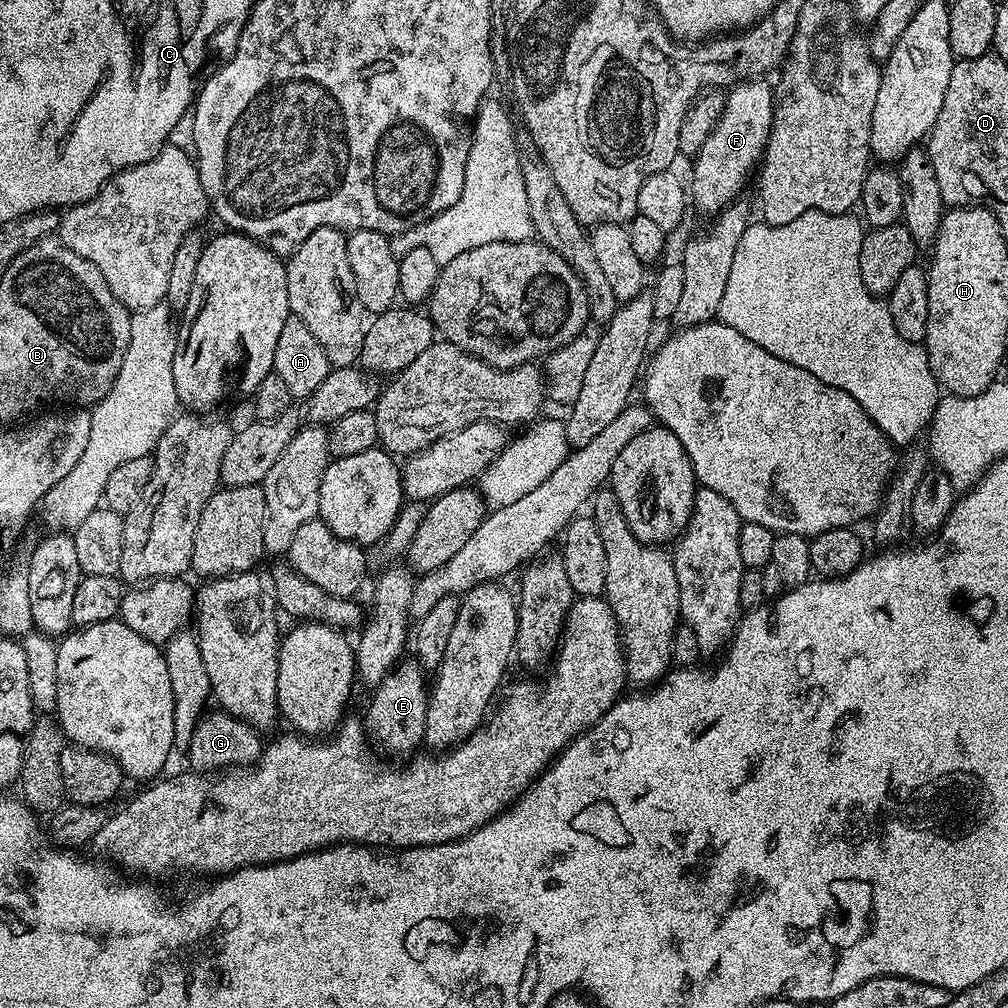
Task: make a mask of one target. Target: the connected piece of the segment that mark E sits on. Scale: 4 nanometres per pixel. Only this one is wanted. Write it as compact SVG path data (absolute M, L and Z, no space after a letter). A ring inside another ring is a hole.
M402 658L386 674L386 678L375 685L372 701L368 704L368 714L363 715L368 739L381 753L392 758L408 758L424 744L426 730L426 706L429 685L424 684L426 673L415 658ZM416 748L416 749L415 749ZM384 751L384 752L383 752ZM392 755L392 756L391 756Z

